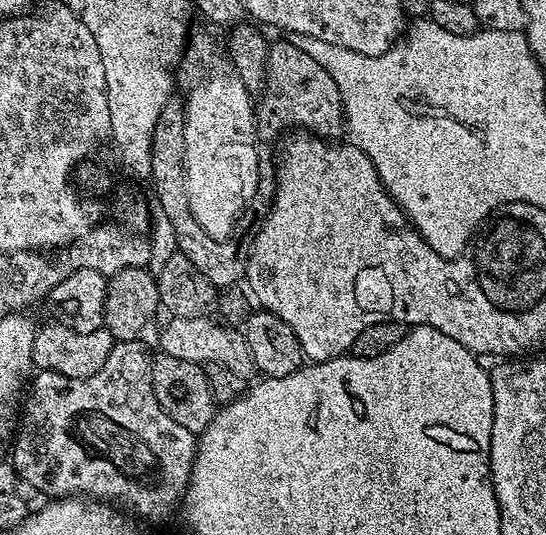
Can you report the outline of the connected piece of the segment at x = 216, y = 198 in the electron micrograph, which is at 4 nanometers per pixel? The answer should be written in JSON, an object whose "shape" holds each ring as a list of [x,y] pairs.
{"shape":[[[192,38],[190,42],[186,44],[185,50],[175,71],[176,82],[178,84],[179,82],[183,83],[183,87],[187,91],[185,101],[183,100],[183,132],[185,133],[183,181],[185,183],[186,200],[189,201],[190,212],[193,213],[193,217],[196,218],[197,223],[201,225],[201,229],[205,230],[205,233],[217,241],[225,241],[232,236],[230,233],[233,229],[233,225],[234,223],[238,222],[238,219],[246,208],[247,203],[250,202],[253,193],[256,191],[257,181],[259,180],[259,161],[261,157],[260,154],[257,153],[254,145],[251,143],[252,139],[254,141],[257,133],[257,119],[255,116],[253,99],[250,99],[249,93],[246,89],[248,86],[246,85],[246,82],[236,73],[234,64],[231,62],[230,58],[221,50],[220,44],[218,47],[218,45],[215,44],[211,39],[193,39],[194,38]]]}

